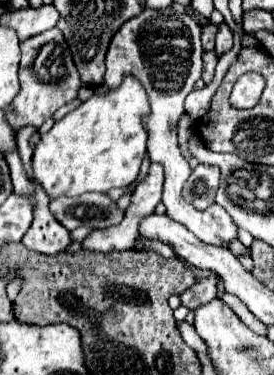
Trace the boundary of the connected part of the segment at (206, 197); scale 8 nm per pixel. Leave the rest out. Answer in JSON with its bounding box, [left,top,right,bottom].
[182,163,220,211]

